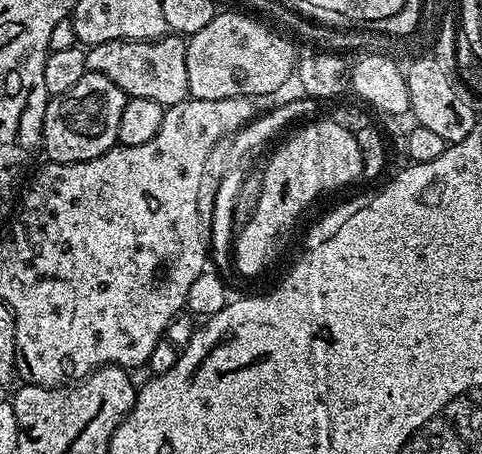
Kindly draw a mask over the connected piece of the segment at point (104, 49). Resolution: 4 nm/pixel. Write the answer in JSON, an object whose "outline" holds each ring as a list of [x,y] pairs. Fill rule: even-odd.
{"outline":[[[165,36],[142,42],[110,40],[97,46],[89,46],[86,50],[86,64],[91,73],[101,74],[114,80],[114,84],[118,84],[118,88],[122,88],[122,92],[128,98],[154,100],[154,104],[167,108],[189,97],[188,85],[186,84],[186,42],[180,36]]]}

